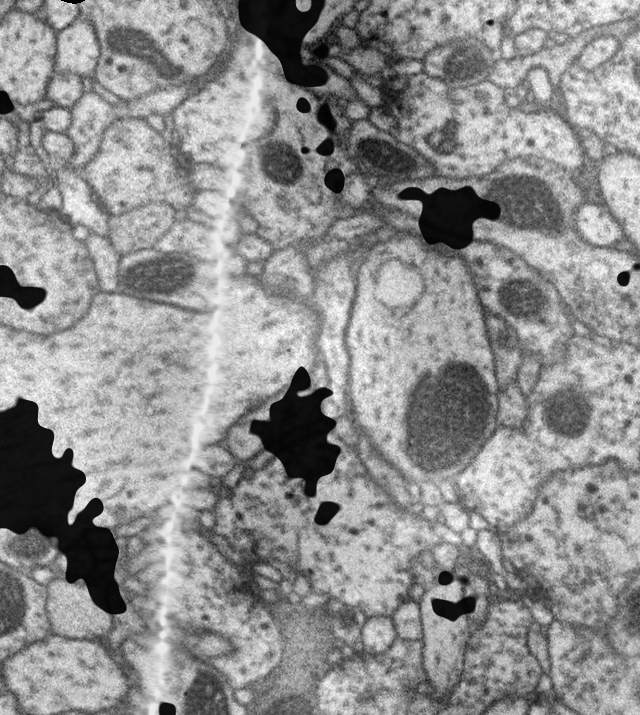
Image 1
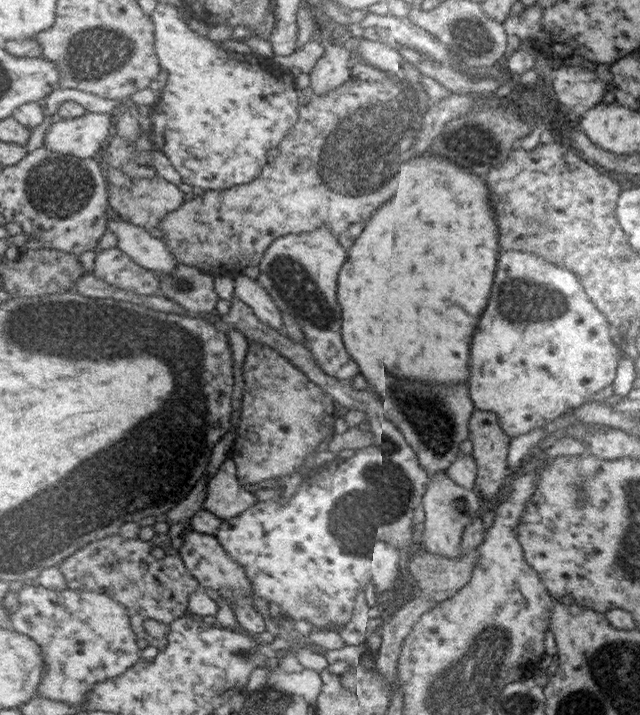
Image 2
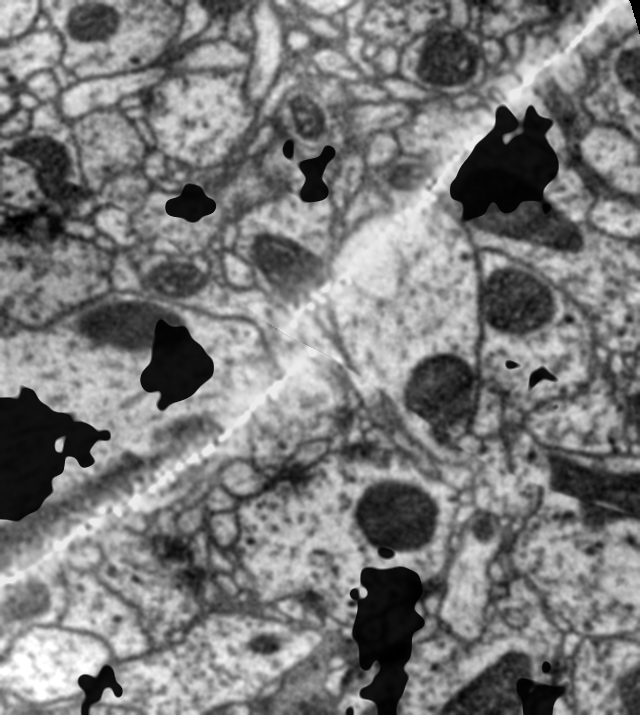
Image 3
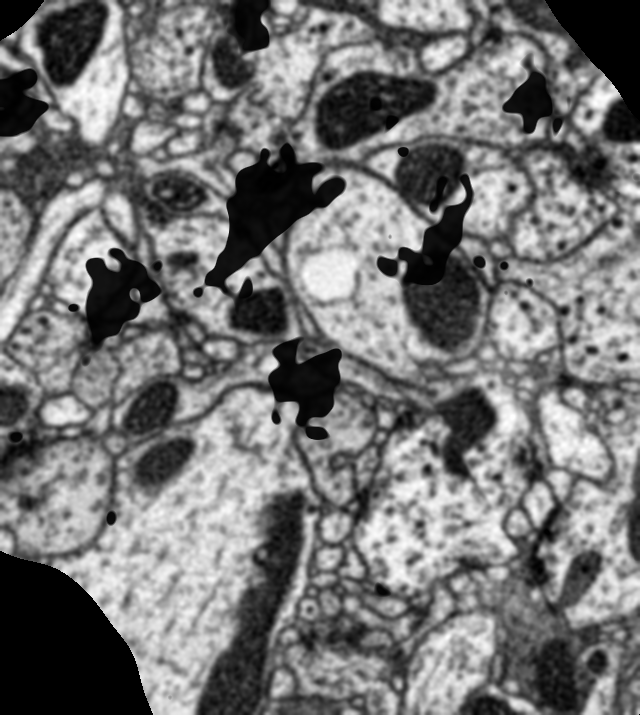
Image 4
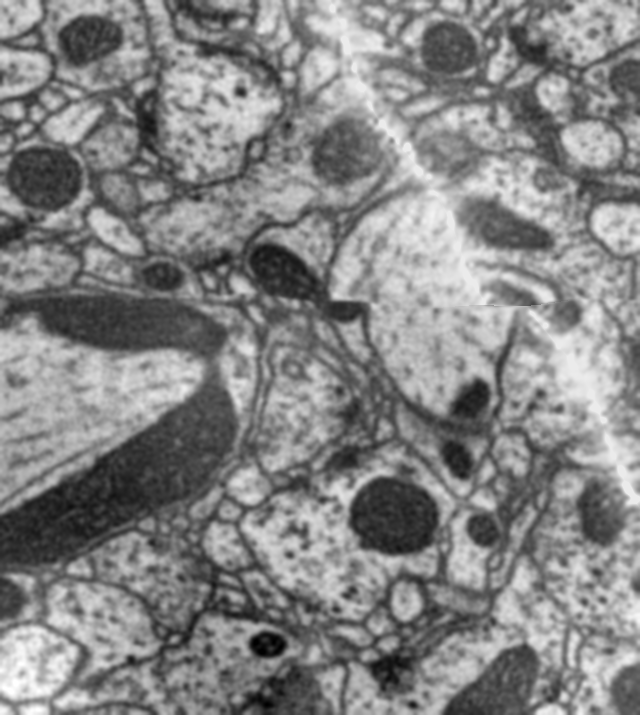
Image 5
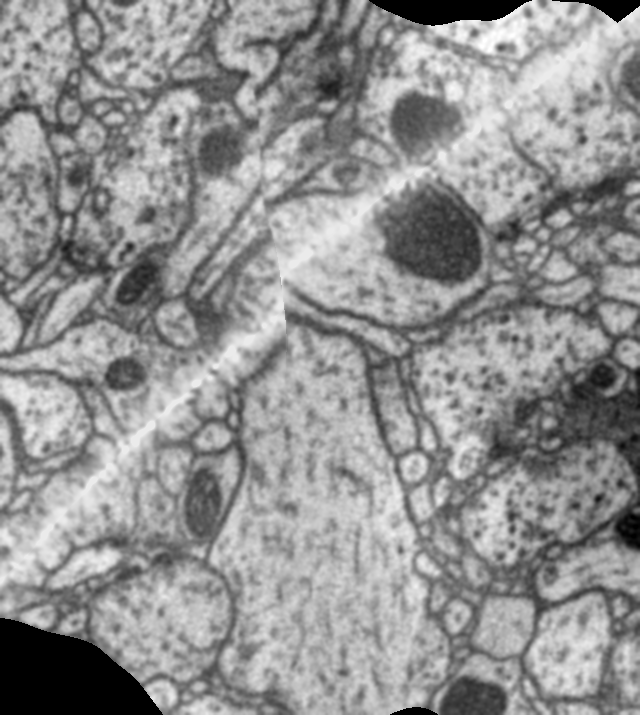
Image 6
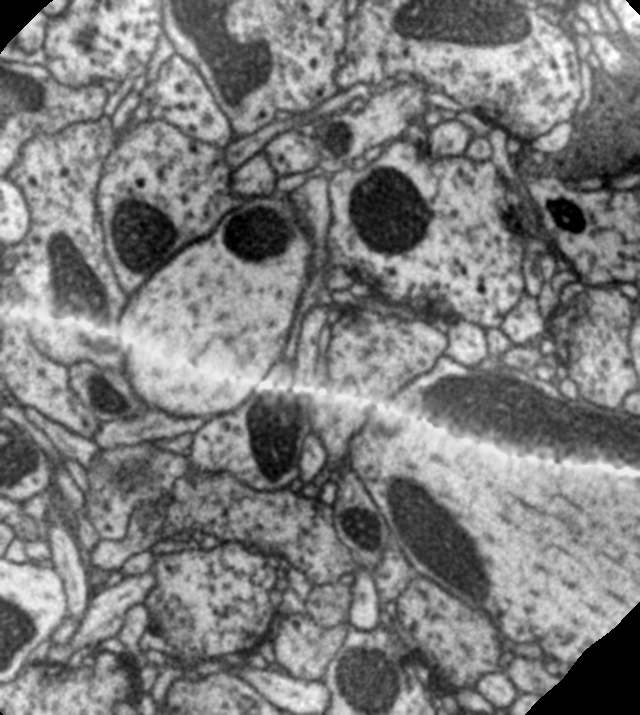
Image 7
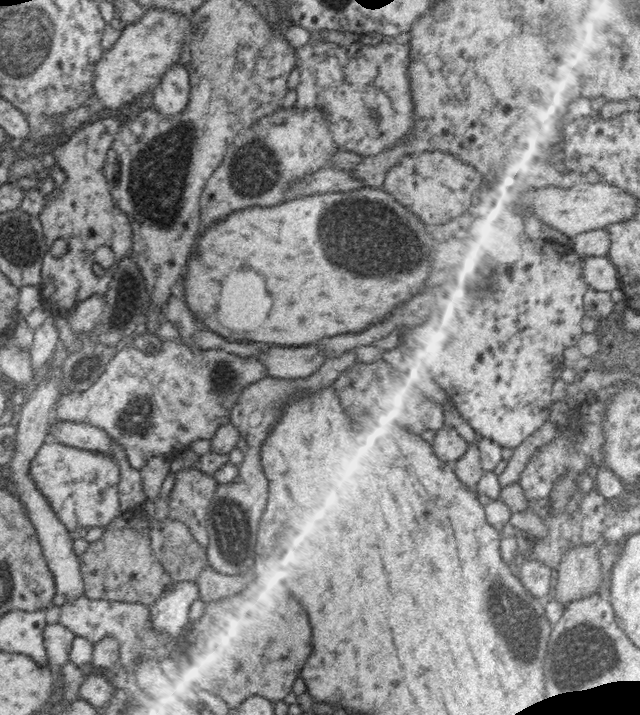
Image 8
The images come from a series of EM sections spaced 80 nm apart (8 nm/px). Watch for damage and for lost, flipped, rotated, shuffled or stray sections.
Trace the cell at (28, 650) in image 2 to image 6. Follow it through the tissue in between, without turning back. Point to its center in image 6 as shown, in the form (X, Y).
(567, 657)

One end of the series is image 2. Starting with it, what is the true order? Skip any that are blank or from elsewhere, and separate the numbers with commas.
2, 5, 7, 3, 4, 8, 1, 6

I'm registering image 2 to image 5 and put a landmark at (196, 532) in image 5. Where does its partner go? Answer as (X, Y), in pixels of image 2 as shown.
(173, 541)

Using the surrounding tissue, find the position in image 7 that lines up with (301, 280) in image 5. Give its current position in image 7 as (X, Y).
(267, 421)

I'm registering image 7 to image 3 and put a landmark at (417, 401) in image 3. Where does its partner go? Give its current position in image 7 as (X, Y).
(282, 240)

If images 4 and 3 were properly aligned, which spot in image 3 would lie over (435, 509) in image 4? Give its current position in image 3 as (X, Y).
(326, 534)

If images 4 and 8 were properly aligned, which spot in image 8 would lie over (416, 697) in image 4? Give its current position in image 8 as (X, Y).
(635, 485)

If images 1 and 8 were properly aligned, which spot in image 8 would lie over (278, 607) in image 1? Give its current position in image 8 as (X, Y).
(589, 374)

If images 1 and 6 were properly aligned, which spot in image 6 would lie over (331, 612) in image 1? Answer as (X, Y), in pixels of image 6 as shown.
(586, 390)

